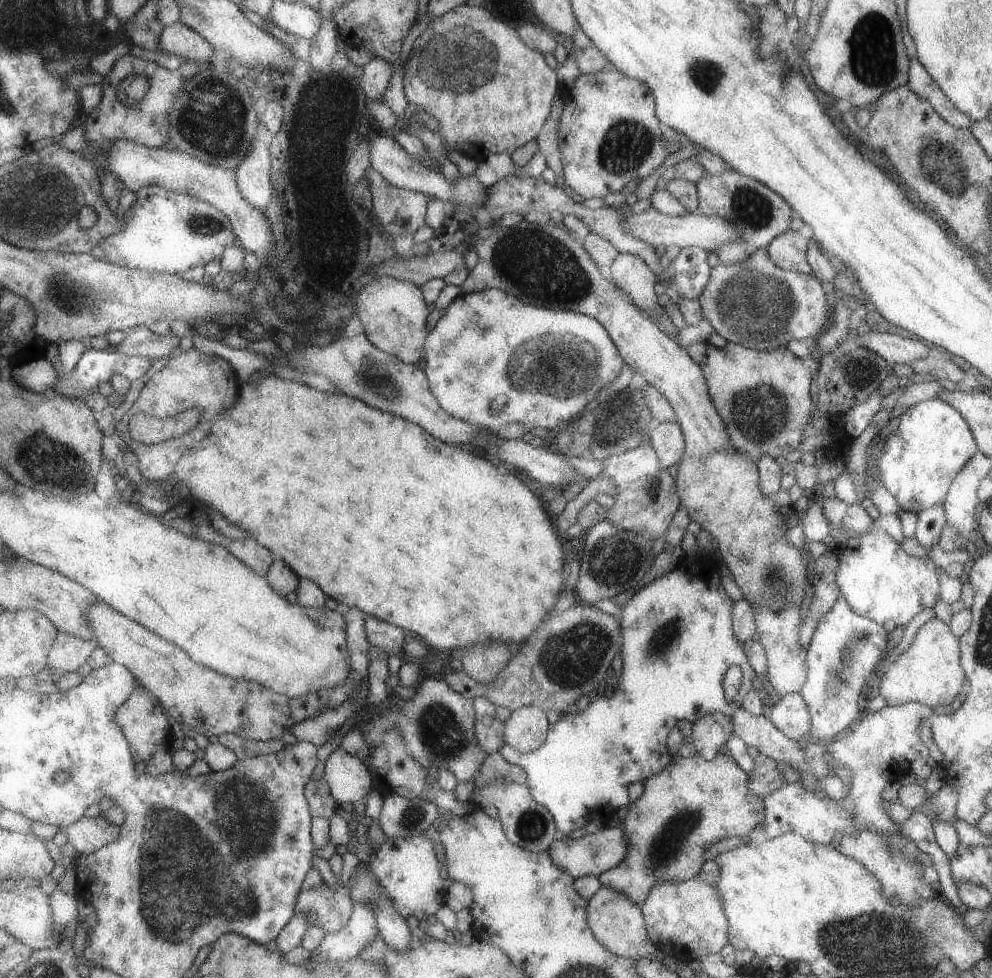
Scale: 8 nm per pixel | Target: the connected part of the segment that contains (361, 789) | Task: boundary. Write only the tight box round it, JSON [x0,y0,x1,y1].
[325,746,376,806]

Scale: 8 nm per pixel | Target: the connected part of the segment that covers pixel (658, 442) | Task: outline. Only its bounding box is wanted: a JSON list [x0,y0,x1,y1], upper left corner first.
[649,422,685,470]

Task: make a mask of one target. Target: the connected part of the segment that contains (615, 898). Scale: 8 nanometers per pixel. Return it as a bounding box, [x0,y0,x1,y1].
[587,886,664,961]

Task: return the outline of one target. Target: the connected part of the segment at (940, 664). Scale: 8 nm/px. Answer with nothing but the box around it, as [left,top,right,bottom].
[877,617,966,709]

